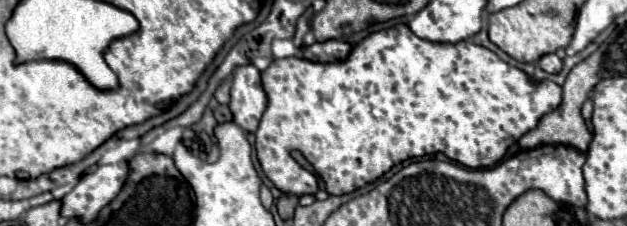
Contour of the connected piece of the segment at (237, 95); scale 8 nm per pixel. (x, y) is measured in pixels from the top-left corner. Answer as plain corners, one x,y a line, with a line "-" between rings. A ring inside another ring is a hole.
248,63
234,69
232,89
230,89
230,111
234,115
234,123
238,123
244,131
256,131
260,117
266,109
266,93
262,89
260,71

